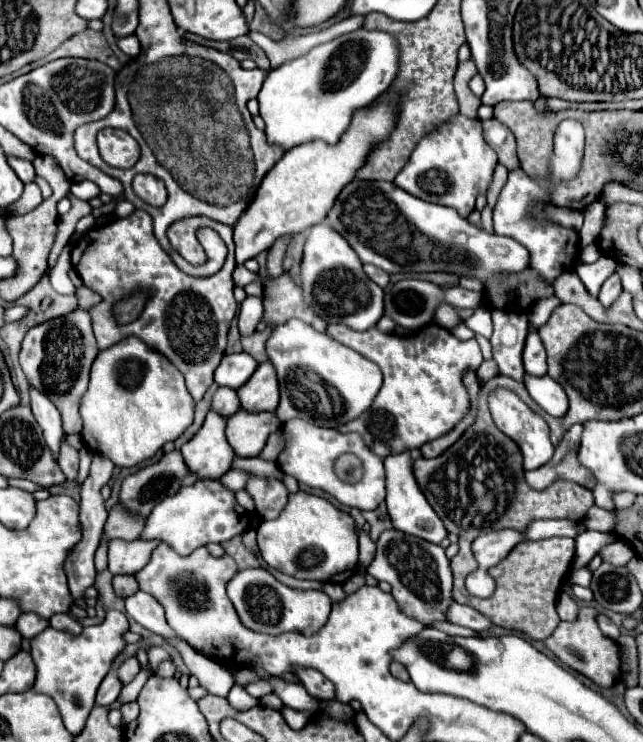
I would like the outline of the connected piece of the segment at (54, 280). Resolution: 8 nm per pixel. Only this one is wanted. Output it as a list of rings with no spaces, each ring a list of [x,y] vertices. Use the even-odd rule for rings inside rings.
[[[67,247],[59,255],[55,267],[51,269],[51,285],[57,293],[63,293],[63,295],[73,295],[75,293],[75,285],[67,277],[69,269],[71,269],[71,261],[69,261],[69,247]]]

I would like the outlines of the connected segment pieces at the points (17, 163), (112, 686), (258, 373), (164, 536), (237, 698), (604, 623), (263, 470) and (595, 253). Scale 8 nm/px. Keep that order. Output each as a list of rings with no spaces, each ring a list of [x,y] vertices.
[[[7,157],[7,163],[11,165],[11,169],[17,173],[17,177],[23,181],[23,183],[29,183],[35,179],[35,169],[31,165],[31,161],[25,161],[25,159],[19,159],[19,157]]]
[[[109,671],[109,675],[105,677],[105,681],[101,683],[101,687],[97,691],[95,705],[113,705],[113,701],[117,699],[121,687],[123,685],[119,685],[119,679],[115,677],[115,671]]]
[[[261,363],[249,381],[237,391],[237,395],[241,409],[249,413],[275,411],[279,403],[279,385],[275,381],[275,369],[271,369],[271,363]]]
[[[197,481],[189,487],[181,487],[175,497],[167,497],[167,501],[161,501],[151,511],[141,531],[141,539],[167,543],[175,553],[189,555],[207,543],[229,541],[231,537],[247,531],[249,523],[249,513],[237,505],[235,495],[227,493],[219,481]]]
[[[233,685],[233,689],[231,689],[229,695],[227,695],[227,701],[229,701],[229,705],[231,705],[233,709],[237,709],[237,711],[247,711],[247,709],[259,705],[259,699],[251,697],[251,695],[249,695],[243,687],[239,687],[239,685]]]
[[[599,615],[599,617],[597,617],[597,623],[599,623],[601,631],[603,631],[603,633],[607,633],[613,641],[617,641],[617,639],[619,639],[619,635],[621,635],[621,633],[619,633],[619,627],[617,627],[611,619],[607,619],[605,615]]]
[[[237,457],[232,464],[232,468],[247,470],[249,473],[259,475],[259,477],[277,477],[277,479],[281,479],[281,475],[283,475],[281,469],[279,469],[275,463],[271,463],[271,461],[263,461],[261,457]]]
[[[596,243],[585,247],[584,251],[581,252],[581,260],[584,263],[591,264],[596,262],[601,256],[601,250]]]

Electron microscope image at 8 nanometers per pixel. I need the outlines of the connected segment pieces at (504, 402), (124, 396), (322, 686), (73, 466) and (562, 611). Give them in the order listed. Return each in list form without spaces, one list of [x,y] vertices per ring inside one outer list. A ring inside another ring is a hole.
[[[497,389],[489,395],[489,409],[493,415],[495,425],[499,427],[501,433],[505,433],[509,439],[513,439],[517,443],[517,447],[521,449],[523,455],[523,469],[531,471],[531,469],[539,469],[541,465],[545,465],[551,457],[553,457],[553,445],[549,441],[549,427],[545,423],[545,419],[541,415],[537,415],[535,411],[531,411],[515,393],[507,391],[507,389]]]
[[[127,337],[125,341],[99,351],[91,365],[89,389],[79,403],[79,413],[83,419],[81,439],[89,451],[105,455],[117,467],[135,467],[151,459],[165,443],[175,441],[193,423],[193,407],[195,403],[187,393],[183,375],[175,369],[175,365],[161,357],[161,353],[147,349],[147,345],[143,345],[143,341],[139,341],[137,337]]]
[[[295,669],[293,673],[301,679],[307,693],[313,695],[315,699],[321,699],[321,701],[335,699],[335,685],[327,677],[323,677],[319,671],[315,671],[315,669]]]
[[[65,439],[61,441],[61,447],[59,447],[59,465],[61,465],[65,477],[69,481],[73,481],[75,473],[79,469],[79,451],[73,445],[69,445]]]
[[[561,592],[556,603],[556,611],[561,620],[574,621],[577,618],[578,606],[565,592]]]

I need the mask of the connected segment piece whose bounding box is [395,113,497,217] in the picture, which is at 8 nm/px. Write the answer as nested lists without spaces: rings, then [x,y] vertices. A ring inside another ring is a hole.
[[[459,113],[455,121],[449,121],[419,141],[407,165],[395,177],[395,185],[423,201],[453,207],[461,217],[467,217],[475,209],[477,195],[487,195],[495,165],[497,155],[483,141],[479,119],[471,121]]]

